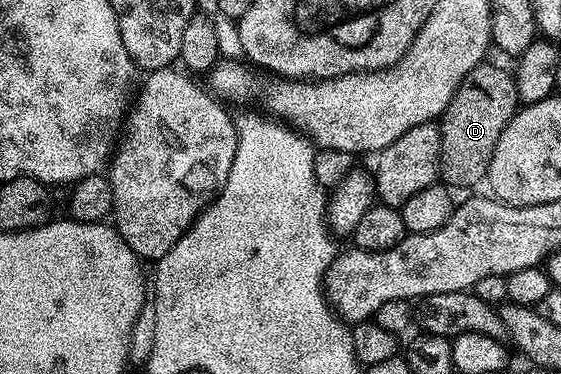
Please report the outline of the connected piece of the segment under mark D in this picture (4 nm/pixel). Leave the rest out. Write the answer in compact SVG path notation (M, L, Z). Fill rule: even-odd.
M483 62L467 74L459 90L451 98L447 110L439 118L441 129L441 171L440 179L450 189L473 188L484 181L489 174L491 154L499 143L499 134L516 114L517 81L514 73L497 64Z

